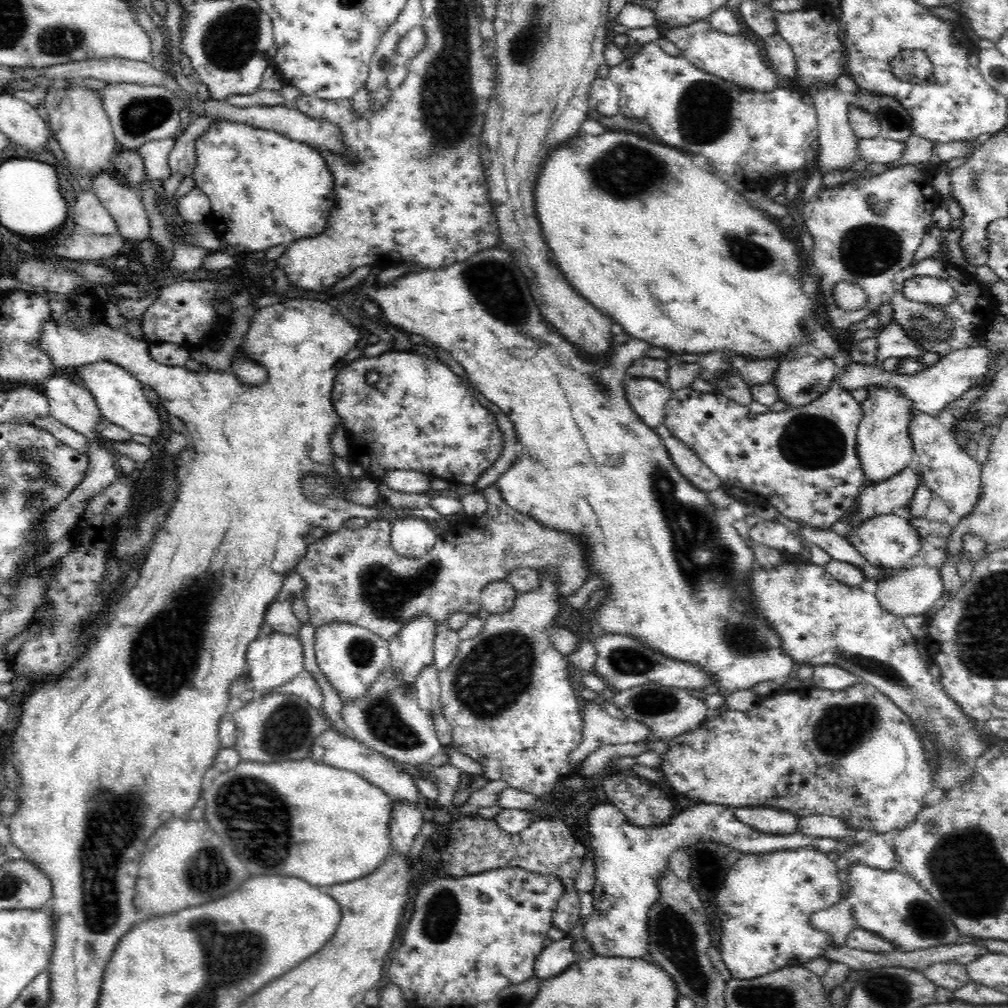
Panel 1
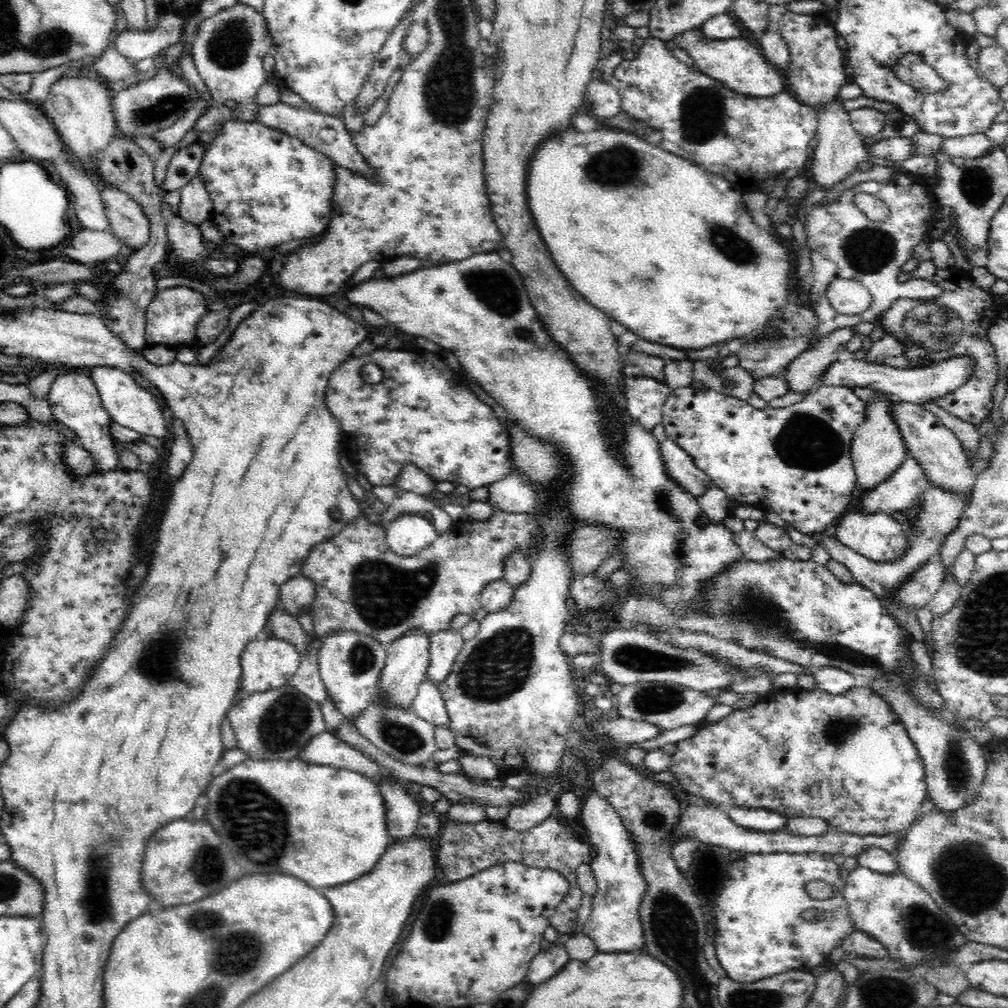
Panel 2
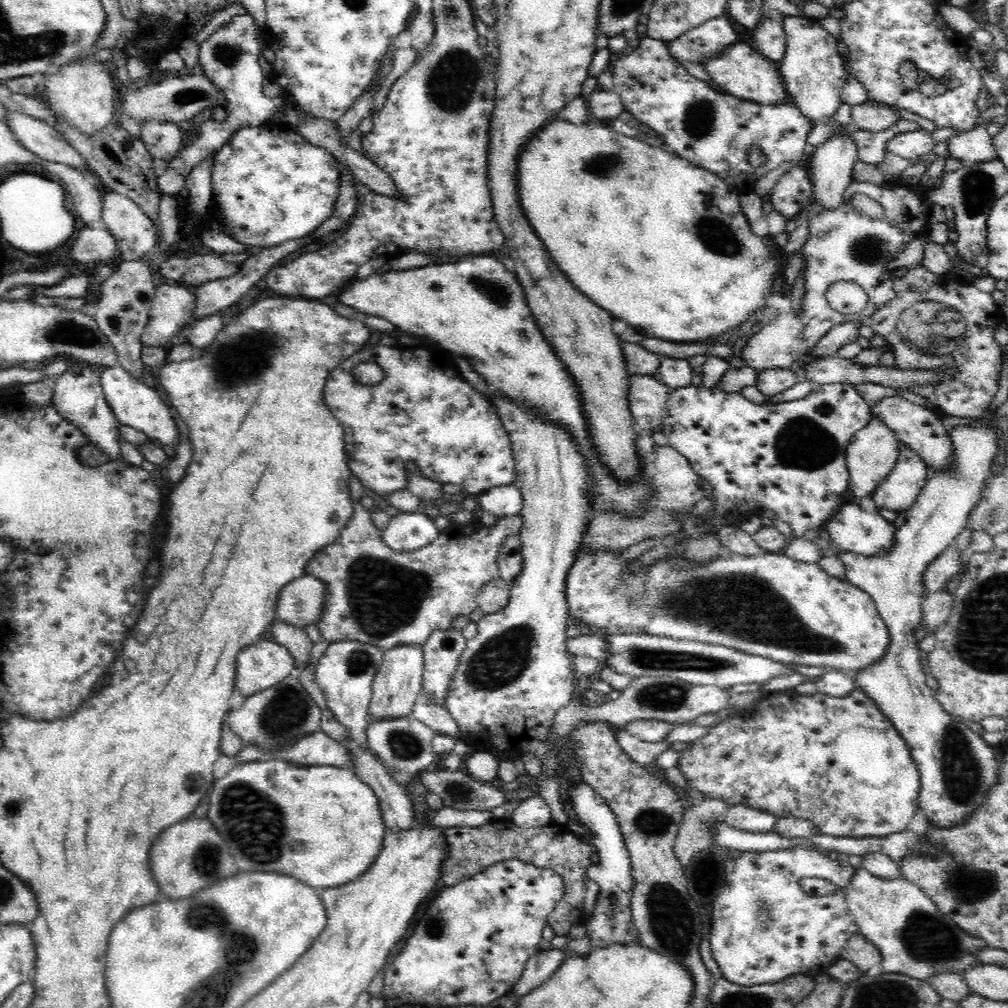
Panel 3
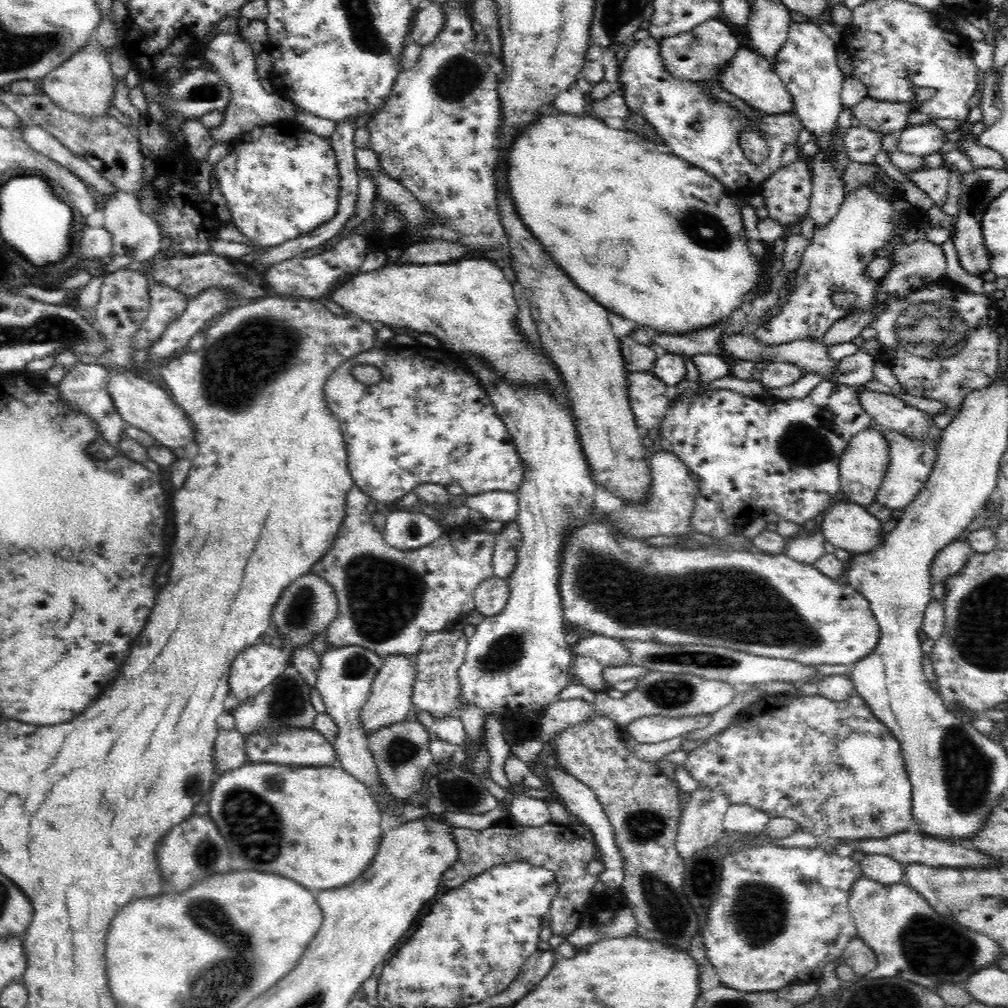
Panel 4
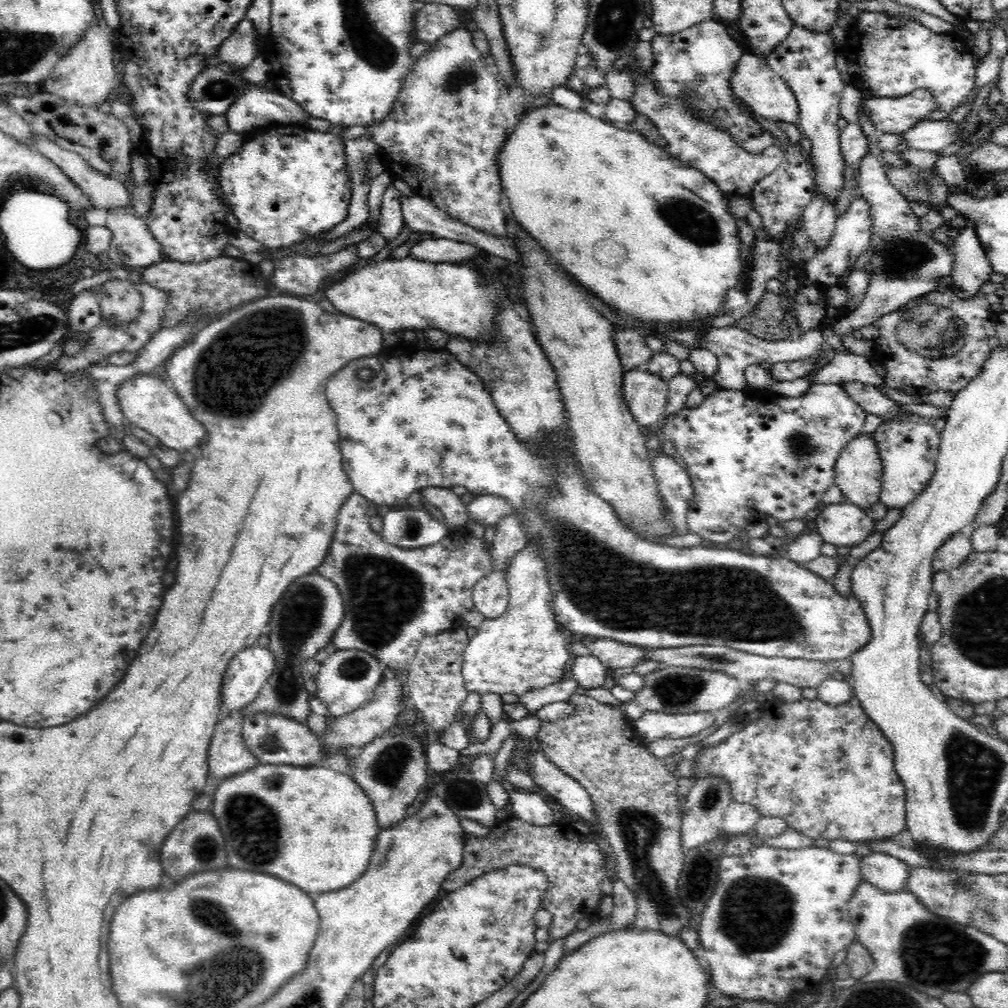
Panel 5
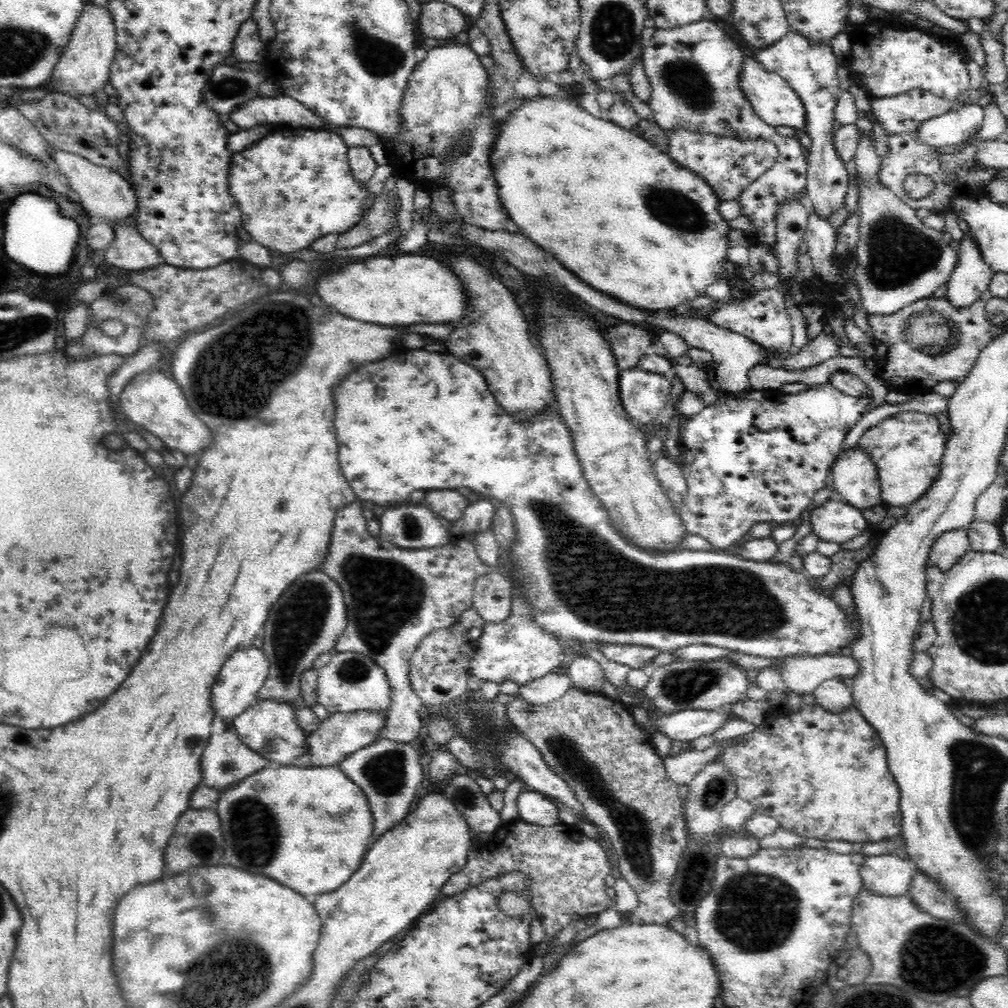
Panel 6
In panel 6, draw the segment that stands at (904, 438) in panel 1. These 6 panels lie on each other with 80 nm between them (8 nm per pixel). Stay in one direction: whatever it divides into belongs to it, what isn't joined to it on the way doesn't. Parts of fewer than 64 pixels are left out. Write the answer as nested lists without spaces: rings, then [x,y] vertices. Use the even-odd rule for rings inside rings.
[[[862,447],[842,451],[831,470],[833,488],[850,505],[863,510],[883,503],[876,463]]]

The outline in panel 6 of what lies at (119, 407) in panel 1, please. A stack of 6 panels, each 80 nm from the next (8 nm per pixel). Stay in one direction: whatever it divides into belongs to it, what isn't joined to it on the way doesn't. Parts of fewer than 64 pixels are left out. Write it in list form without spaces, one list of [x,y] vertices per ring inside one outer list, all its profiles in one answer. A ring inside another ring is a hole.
[[[158,369],[132,378],[118,400],[127,420],[143,426],[148,432],[161,438],[161,441],[170,449],[179,450],[184,454],[194,454],[212,444],[212,434],[208,426],[192,414],[180,385],[174,379],[160,374]]]

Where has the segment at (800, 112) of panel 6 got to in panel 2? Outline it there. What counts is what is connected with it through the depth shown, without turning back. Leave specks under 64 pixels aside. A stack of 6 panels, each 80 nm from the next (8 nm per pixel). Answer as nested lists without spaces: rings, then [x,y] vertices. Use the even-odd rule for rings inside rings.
[[[694,27],[685,30],[682,34],[674,35],[671,42],[682,50],[686,50],[702,73],[739,94],[756,96],[757,98],[772,98],[772,96],[780,94],[780,91],[786,90],[783,73],[741,36],[738,38],[708,39],[700,31],[700,27]]]

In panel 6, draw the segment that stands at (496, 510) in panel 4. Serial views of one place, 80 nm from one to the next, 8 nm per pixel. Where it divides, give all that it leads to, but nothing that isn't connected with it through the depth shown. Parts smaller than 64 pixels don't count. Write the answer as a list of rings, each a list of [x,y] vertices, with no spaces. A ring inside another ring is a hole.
[[[479,500],[469,504],[460,520],[449,527],[452,538],[460,538],[468,532],[484,532],[491,528],[496,514],[496,506],[488,500]]]

